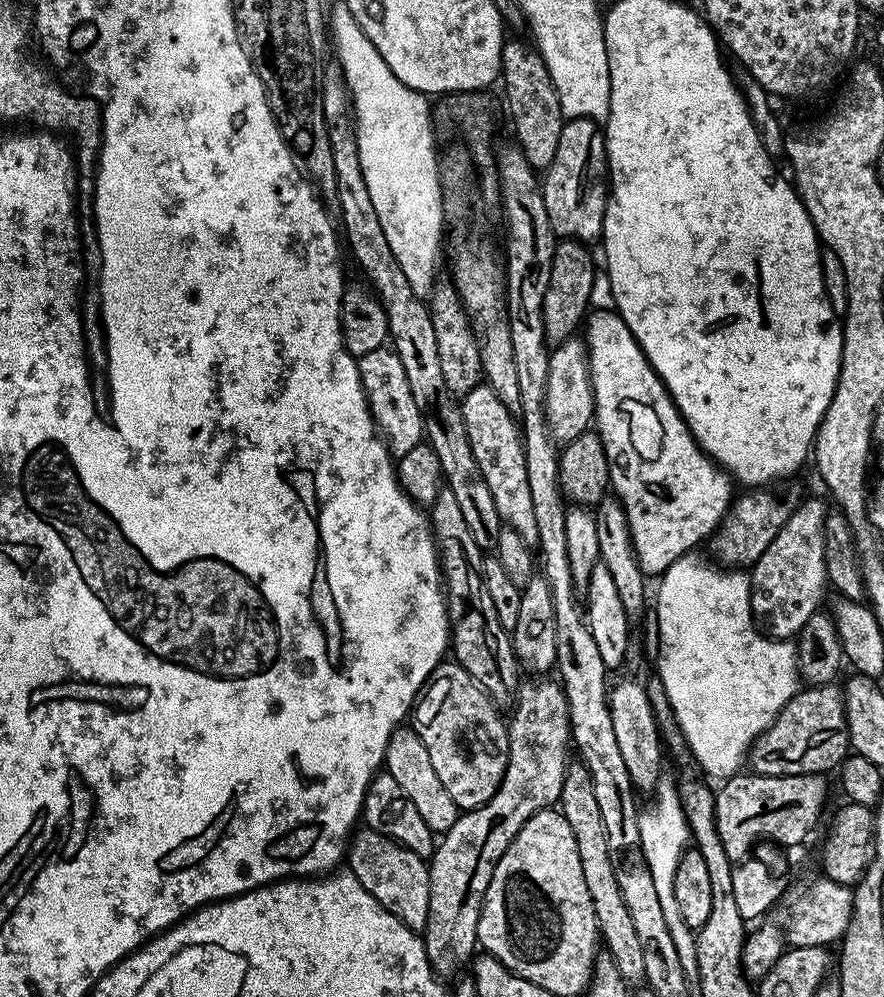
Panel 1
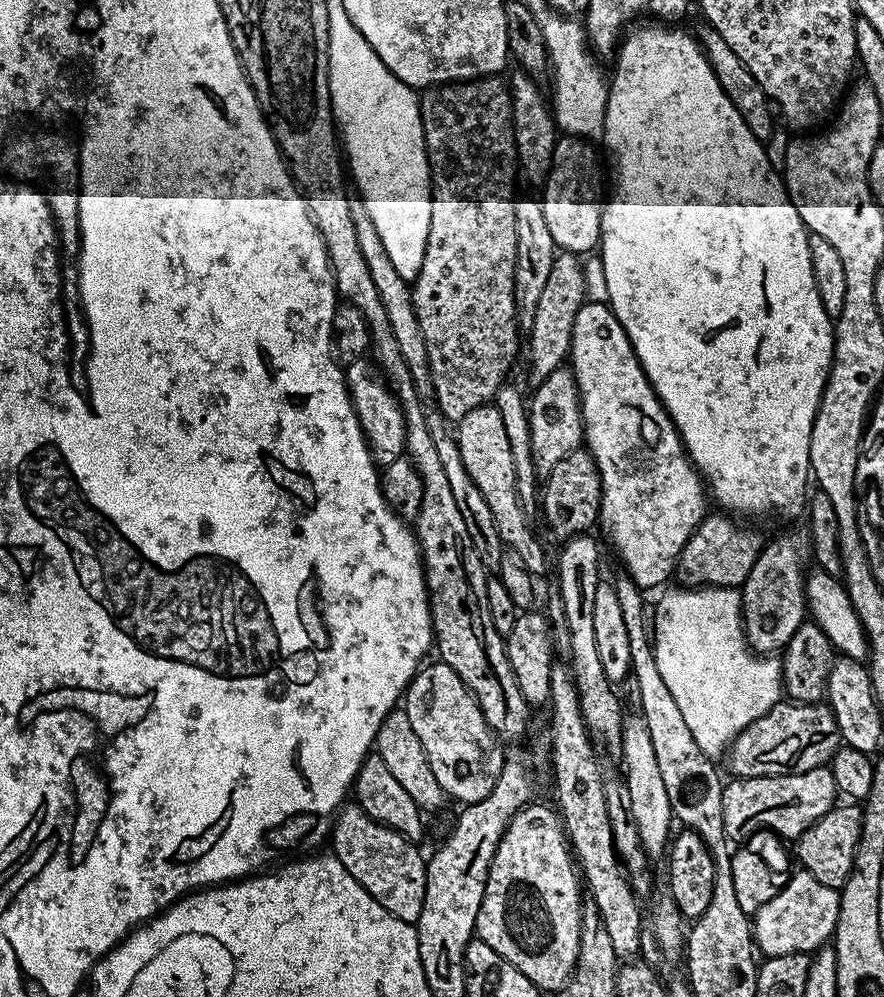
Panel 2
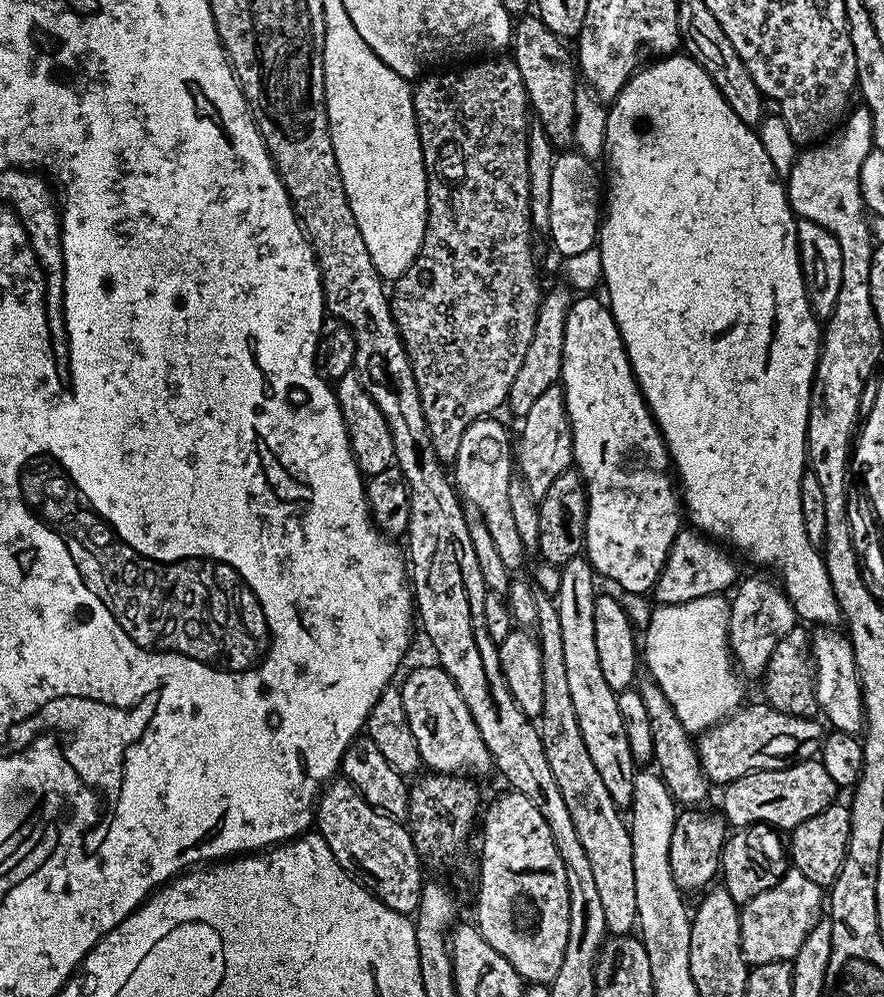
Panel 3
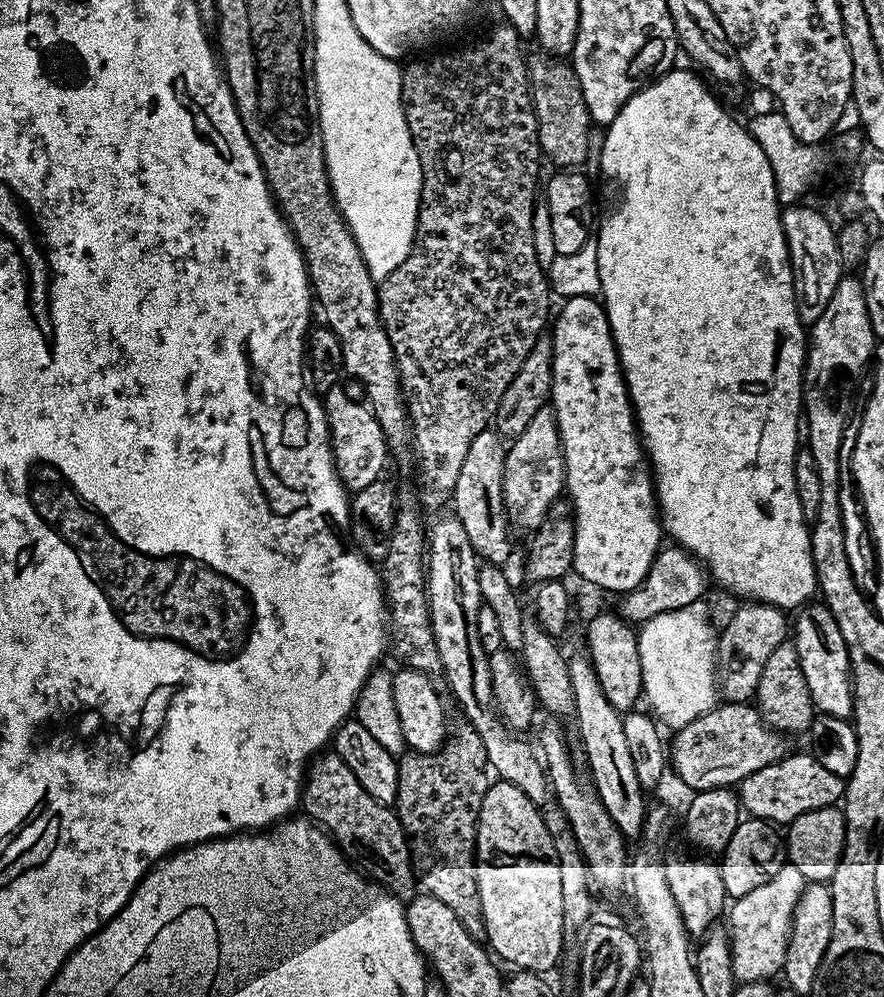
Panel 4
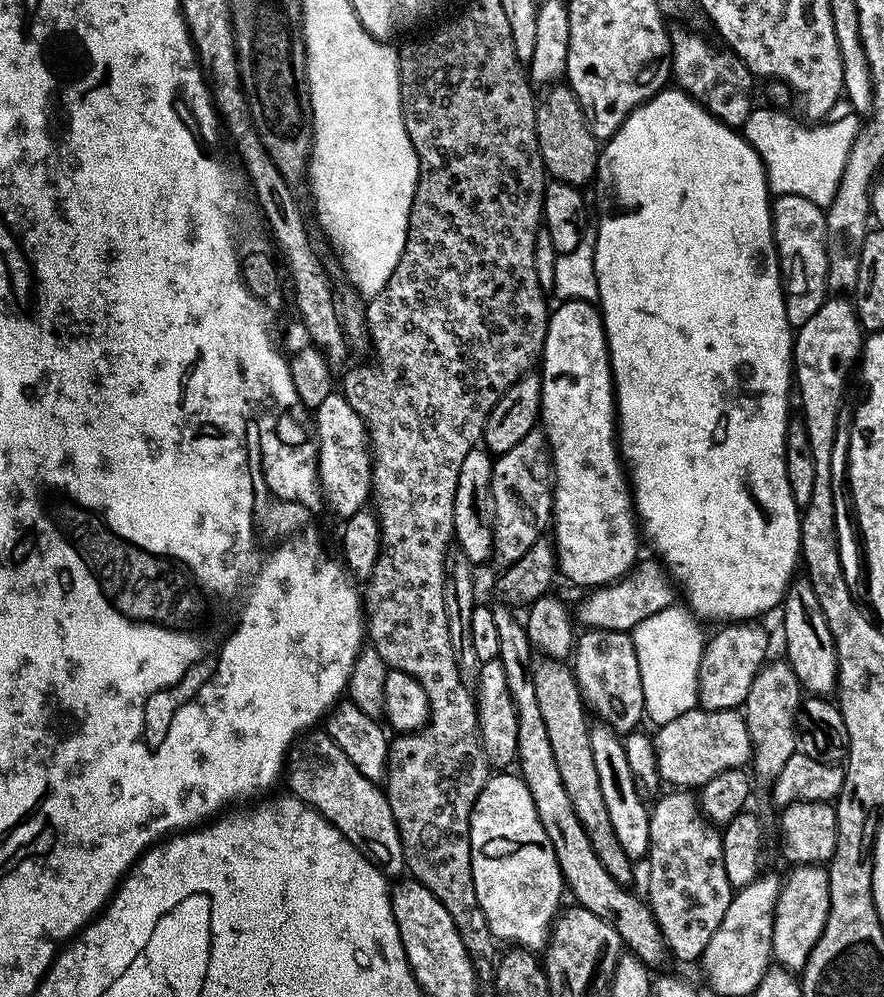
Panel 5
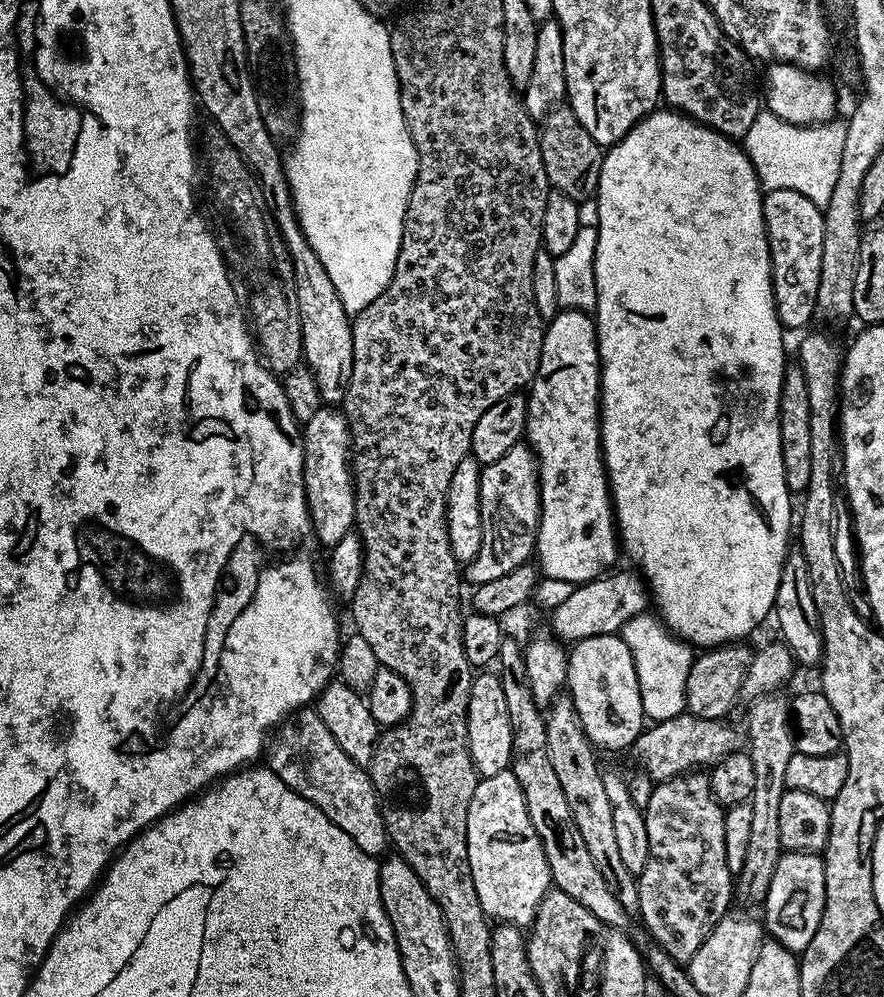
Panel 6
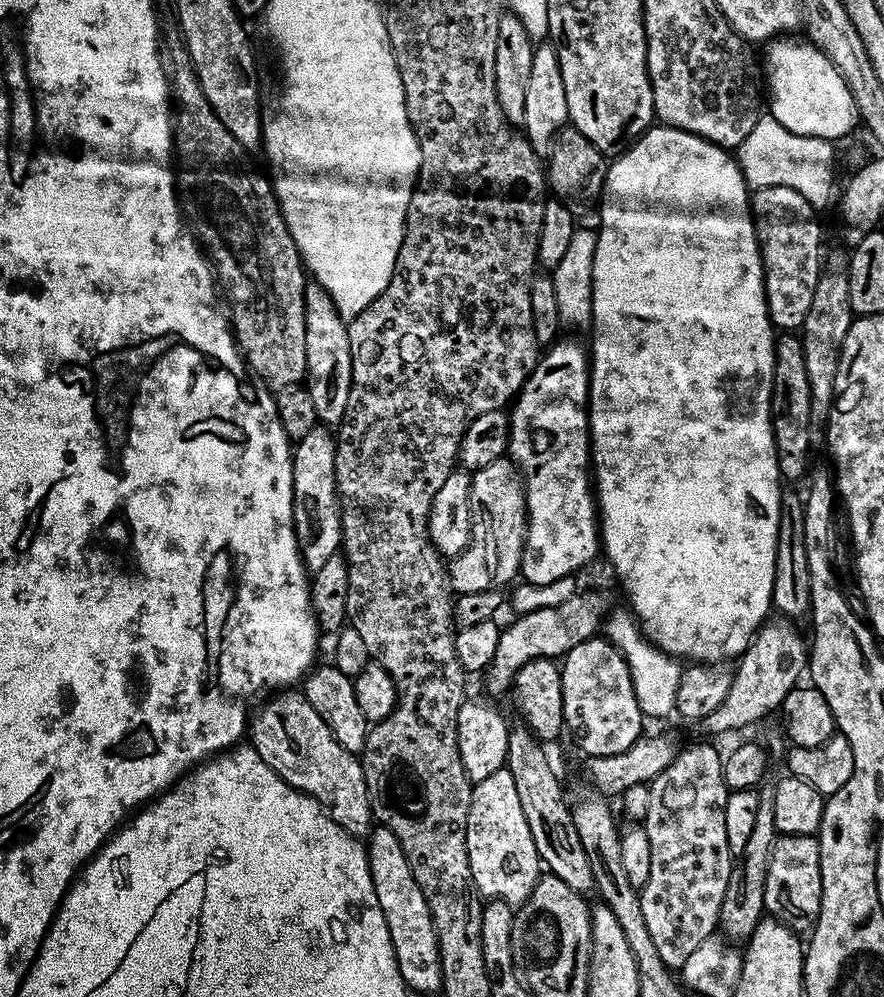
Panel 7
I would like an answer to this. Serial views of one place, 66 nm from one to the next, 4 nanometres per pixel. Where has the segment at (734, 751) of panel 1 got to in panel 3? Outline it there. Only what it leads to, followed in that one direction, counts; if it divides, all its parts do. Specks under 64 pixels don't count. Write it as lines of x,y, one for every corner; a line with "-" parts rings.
723,595
694,598
681,604
662,604
653,607
652,617
648,620
648,629
642,632
642,660
648,663
647,675
666,694
666,702
674,708
674,714
693,734
705,732
720,723
726,716
732,715
745,703
741,677
734,667
733,657
728,647
728,610
729,601

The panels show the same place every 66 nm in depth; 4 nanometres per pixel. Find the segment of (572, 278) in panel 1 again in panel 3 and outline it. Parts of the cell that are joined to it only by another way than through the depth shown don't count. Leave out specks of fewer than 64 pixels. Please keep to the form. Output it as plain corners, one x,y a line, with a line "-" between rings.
567,287
552,288
540,297
540,305
536,311
534,322
534,338
530,338
530,346
526,349
526,358
522,358
522,367
518,369
518,375
508,391
506,408
523,418
530,414
530,406
534,401
550,387
559,381
562,370
562,342
566,338
566,314
570,314
574,296

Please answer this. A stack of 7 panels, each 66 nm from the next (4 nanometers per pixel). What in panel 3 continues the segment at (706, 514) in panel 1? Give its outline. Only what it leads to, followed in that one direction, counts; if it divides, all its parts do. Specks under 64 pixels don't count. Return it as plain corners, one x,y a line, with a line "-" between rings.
580,294
573,299
570,314
566,314
566,338
562,342
562,370
559,378
559,383
564,390
566,414
572,427
572,462
575,471
579,472
580,477
584,480
584,489
588,495
583,555
592,563
592,571
596,573
597,577
604,579
605,576
606,579
613,580
622,591
651,593
656,587
656,579
660,576
660,571
664,569
668,551
671,550
672,543
676,541
677,534
682,531
682,524
680,524
680,516
682,520
682,496
674,483
674,472
668,455
668,445
664,442
664,435
660,433
660,427
656,425
656,419
652,417
648,403
644,401
644,396
640,393
640,387
636,385
636,376
632,373
620,331
612,316
612,309
601,297
600,300
596,297
596,294

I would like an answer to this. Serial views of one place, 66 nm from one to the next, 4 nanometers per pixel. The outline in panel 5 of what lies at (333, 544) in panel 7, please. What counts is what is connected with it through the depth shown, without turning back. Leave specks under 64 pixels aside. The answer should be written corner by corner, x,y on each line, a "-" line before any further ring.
333,394
314,409
316,416
316,440
320,443
320,453
316,460
320,463
320,484
328,504
341,518
347,518
363,509
370,500
372,486
372,454
368,430
364,420
350,406
343,394

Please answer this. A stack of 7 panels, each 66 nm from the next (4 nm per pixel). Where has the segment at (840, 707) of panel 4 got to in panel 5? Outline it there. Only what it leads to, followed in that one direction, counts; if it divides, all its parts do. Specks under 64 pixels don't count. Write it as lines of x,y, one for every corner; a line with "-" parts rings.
807,578
793,579
782,601
784,612
784,652
789,666
794,670
801,689
805,693
821,698
836,688
836,643
830,634
826,614
818,606
818,594
810,586

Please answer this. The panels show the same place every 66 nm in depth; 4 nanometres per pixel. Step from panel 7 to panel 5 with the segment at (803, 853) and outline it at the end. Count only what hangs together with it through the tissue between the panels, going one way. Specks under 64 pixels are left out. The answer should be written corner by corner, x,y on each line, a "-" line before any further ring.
801,864
791,869
788,880
780,885
780,896
776,899
776,911
772,913
772,955
779,967
799,973
810,958
810,950
818,942
826,926
830,910
828,873
814,864

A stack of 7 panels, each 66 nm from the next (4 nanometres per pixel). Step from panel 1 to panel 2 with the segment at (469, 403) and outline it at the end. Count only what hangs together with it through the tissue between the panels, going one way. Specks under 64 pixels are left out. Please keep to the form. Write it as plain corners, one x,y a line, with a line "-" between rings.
487,403
470,410
470,414
458,421
458,443
462,454
462,466
466,466
466,474
474,478
474,486
482,490
482,498
486,498
490,506
490,514
494,514
494,526
498,526
498,534
505,549
520,558
522,566
526,566
533,578
540,578
547,568
549,571
550,556
548,560
535,530
528,525
531,524
530,517
523,512
519,504
518,490
515,489
514,461
498,409

